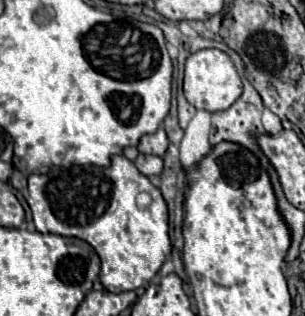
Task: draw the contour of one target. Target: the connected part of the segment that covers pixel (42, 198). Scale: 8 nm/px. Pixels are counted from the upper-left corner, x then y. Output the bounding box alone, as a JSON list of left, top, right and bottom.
[28,154,170,292]

